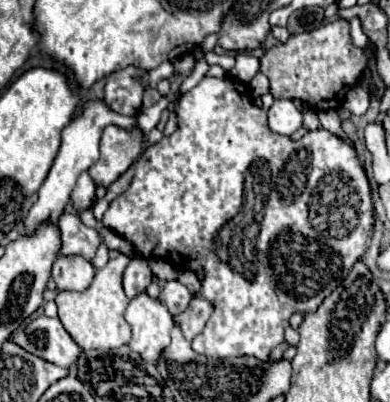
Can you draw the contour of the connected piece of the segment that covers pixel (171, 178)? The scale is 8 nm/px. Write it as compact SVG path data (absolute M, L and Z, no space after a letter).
M205 76L193 90L183 94L177 100L177 120L179 126L175 134L165 136L159 144L147 146L139 164L135 168L135 176L125 194L115 198L109 210L103 216L103 224L109 230L117 230L119 236L129 240L145 258L163 258L179 270L193 270L201 280L201 292L197 296L209 300L213 304L213 314L207 320L203 332L195 336L193 350L199 354L227 358L239 354L251 354L259 360L267 360L273 346L283 342L283 332L289 326L289 318L293 312L315 312L317 306L341 284L341 280L349 274L353 264L365 254L373 236L373 202L367 174L361 166L357 150L347 144L343 138L329 130L313 130L303 138L293 140L289 136L279 136L267 126L267 112L253 104L249 96L249 86L235 78L209 78Z

